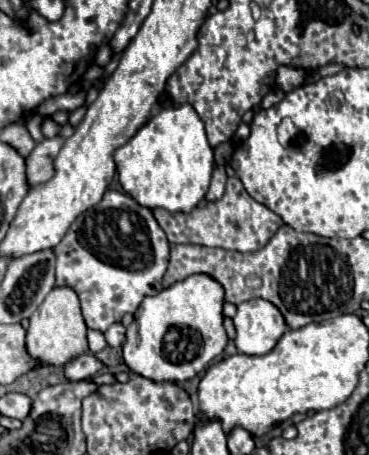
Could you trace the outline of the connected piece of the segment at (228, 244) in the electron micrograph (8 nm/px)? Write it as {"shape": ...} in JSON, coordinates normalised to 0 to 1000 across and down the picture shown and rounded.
{"shape":[[[642,387],[615,396],[604,435],[583,444],[550,444],[523,466],[447,466],[415,462],[420,484],[447,505],[463,536],[545,536],[545,541],[588,541],[610,549],[648,549],[648,554],[691,554],[707,549],[734,519],[767,497],[767,484],[734,466],[724,453],[691,444],[659,413]]]}

